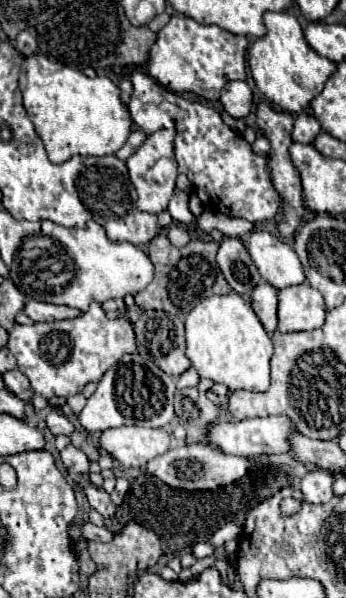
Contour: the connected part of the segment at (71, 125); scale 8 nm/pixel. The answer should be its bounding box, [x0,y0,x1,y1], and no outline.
[19,54,131,164]

